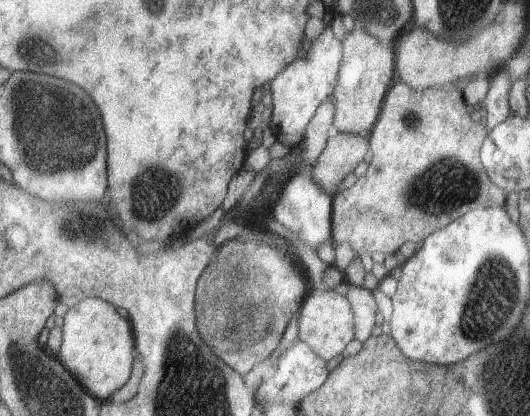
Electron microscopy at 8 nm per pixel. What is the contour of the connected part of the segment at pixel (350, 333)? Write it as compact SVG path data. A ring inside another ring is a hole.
M317 290L307 299L301 317L301 337L326 360L343 354L350 342L357 339L357 316L352 301L335 290Z

